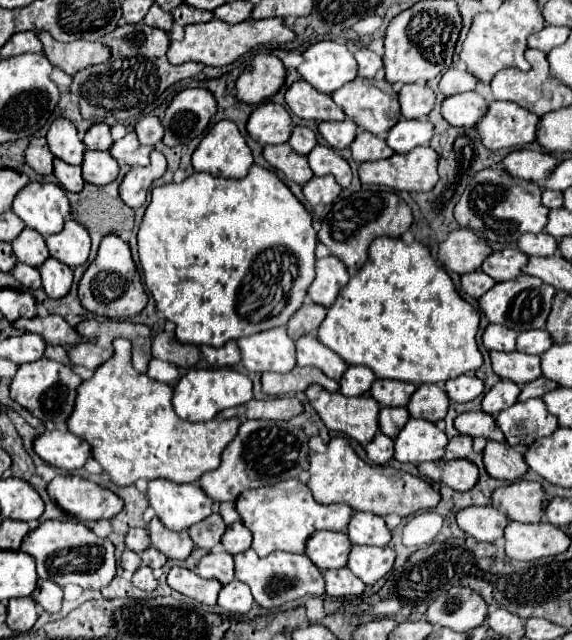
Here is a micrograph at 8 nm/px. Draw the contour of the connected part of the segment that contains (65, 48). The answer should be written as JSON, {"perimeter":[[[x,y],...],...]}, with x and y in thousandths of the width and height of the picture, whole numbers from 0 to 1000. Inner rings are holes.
{"perimeter":[[[68,48],[68,61],[75,67],[82,92],[121,117],[131,117],[135,111],[159,105],[166,98],[180,98],[194,86],[194,80],[187,80],[187,73],[170,64],[166,67],[163,64],[103,67],[82,48]]]}

